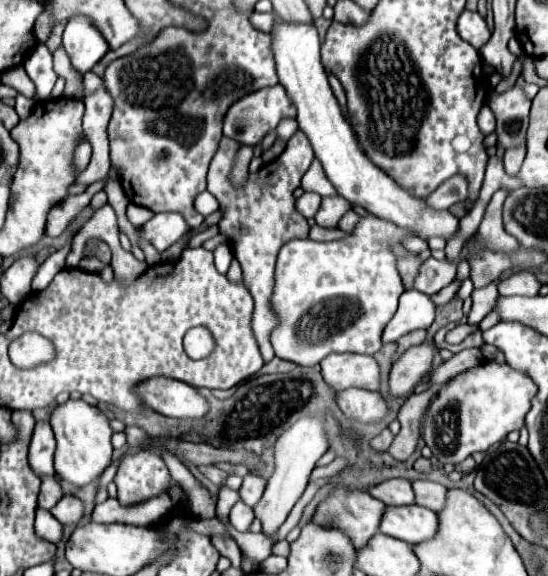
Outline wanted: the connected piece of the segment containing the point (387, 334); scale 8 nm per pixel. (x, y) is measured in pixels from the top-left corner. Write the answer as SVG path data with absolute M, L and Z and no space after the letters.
M405 291L399 297L399 309L393 319L383 329L383 343L399 341L413 329L427 329L433 323L435 305L433 301L419 291Z

